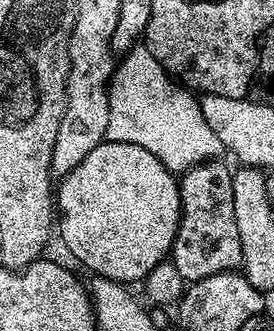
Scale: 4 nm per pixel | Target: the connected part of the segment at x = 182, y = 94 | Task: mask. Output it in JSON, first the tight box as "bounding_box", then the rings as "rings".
{"bounding_box":[104,44,225,172],"rings":[[[143,44],[133,46],[115,67],[108,87],[108,123],[104,136],[109,142],[146,148],[146,152],[152,152],[173,172],[211,162],[225,153],[222,140],[214,136],[214,128],[204,119],[200,98],[173,81]]]}

